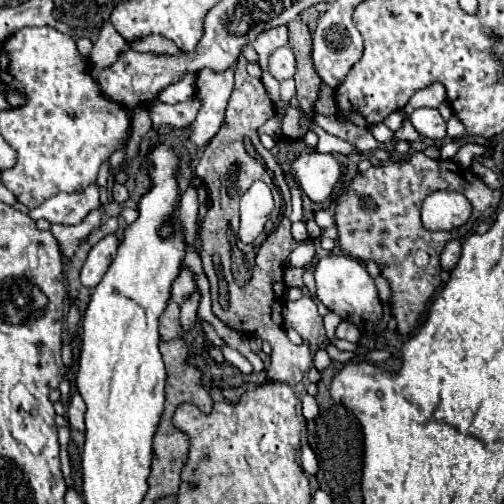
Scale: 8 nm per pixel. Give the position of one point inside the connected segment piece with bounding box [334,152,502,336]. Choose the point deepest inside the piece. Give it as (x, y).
(380, 221)

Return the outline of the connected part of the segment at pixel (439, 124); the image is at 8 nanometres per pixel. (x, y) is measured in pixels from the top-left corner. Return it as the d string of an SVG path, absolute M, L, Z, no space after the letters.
M420 108L414 110L410 116L412 126L430 140L444 140L446 138L446 120L434 108Z

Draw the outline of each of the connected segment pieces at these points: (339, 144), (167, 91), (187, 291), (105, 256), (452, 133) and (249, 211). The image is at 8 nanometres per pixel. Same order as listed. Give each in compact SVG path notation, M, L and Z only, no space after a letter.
M310 122L308 126L316 136L318 136L318 146L316 146L316 152L340 152L344 156L356 156L356 154L362 154L354 144L346 142L346 140L340 140L332 134L328 134L326 130L322 130L320 126L316 126L314 122Z
M186 74L178 84L172 84L168 88L164 88L160 94L158 94L158 100L164 102L164 104L178 104L178 102L184 102L188 98L194 96L194 82L196 82L196 74Z
M182 264L178 276L172 284L172 300L176 304L184 304L194 292L196 292L196 284L194 284L194 278L190 274L190 268L186 264Z
M114 234L102 238L88 254L86 262L84 262L84 268L82 268L82 274L80 274L80 280L86 288L94 288L102 276L106 274L106 268L110 266L110 262L114 260L114 252L118 250L118 238Z
M452 114L450 120L448 120L448 138L458 138L458 136L462 136L464 132L466 132L464 124L460 122L460 118L458 118L456 114Z
M262 182L252 186L240 200L240 240L254 242L254 238L264 230L264 224L274 208L270 188Z

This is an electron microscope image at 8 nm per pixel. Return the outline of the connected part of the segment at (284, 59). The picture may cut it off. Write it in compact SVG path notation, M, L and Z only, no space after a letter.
M290 46L276 48L276 50L270 54L268 70L270 70L270 74L272 74L276 80L286 80L286 78L292 78L292 76L294 76L294 54L292 54Z

